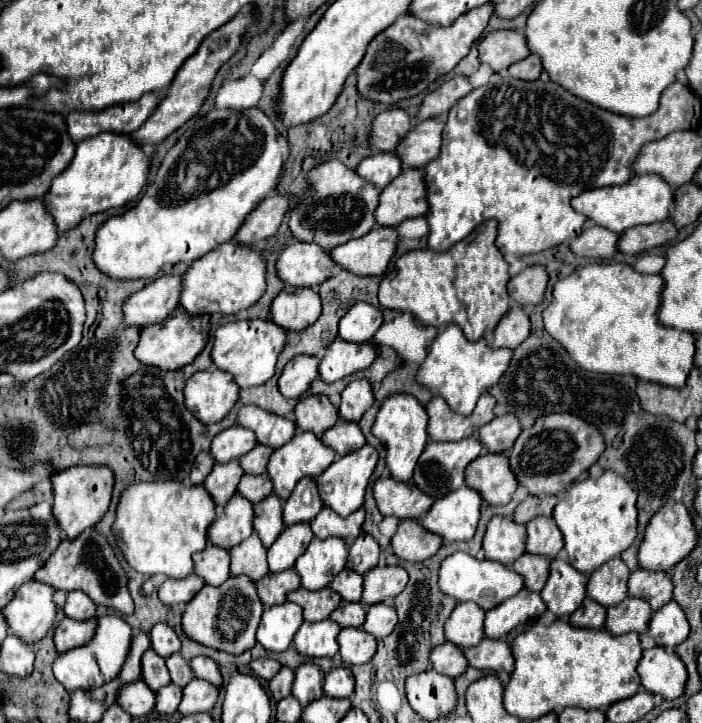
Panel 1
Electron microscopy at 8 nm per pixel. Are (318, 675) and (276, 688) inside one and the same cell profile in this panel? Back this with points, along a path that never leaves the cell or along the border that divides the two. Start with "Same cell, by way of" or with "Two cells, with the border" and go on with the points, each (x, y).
Two cells, with the border (292, 695), (292, 688), (294, 685), (295, 678), (294, 670)

